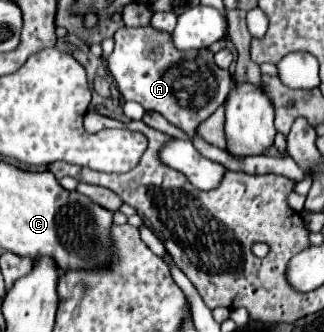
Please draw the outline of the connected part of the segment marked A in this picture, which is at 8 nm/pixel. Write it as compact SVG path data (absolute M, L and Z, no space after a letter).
M121 26L115 32L115 50L107 58L107 68L109 74L115 78L119 92L125 100L133 100L141 104L145 110L153 110L163 118L167 118L173 126L177 126L191 138L193 146L201 154L205 154L205 158L225 166L227 170L249 172L249 174L277 172L277 174L285 174L285 178L293 178L293 182L305 178L303 170L289 156L287 158L273 158L273 156L233 158L229 156L229 152L219 150L197 136L199 124L207 120L227 100L231 88L231 72L215 64L211 50L207 48L177 50L169 32L161 32L151 26L137 26L137 28Z

